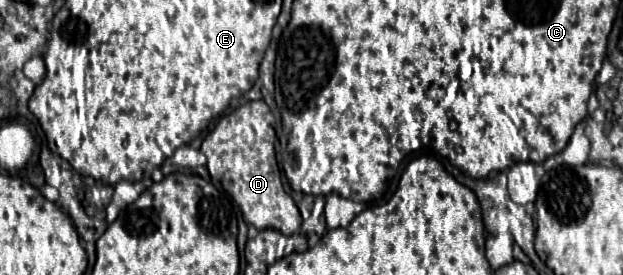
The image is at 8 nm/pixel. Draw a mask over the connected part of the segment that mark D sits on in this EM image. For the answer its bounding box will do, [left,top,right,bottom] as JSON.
[200,100,301,236]

